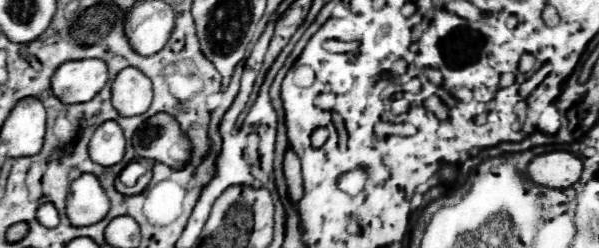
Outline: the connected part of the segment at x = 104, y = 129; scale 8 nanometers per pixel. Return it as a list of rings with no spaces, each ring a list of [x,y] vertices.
[[[115,120],[103,122],[95,130],[89,142],[91,160],[95,160],[101,166],[113,166],[121,162],[123,154],[125,154],[125,136],[123,136],[121,126]]]

